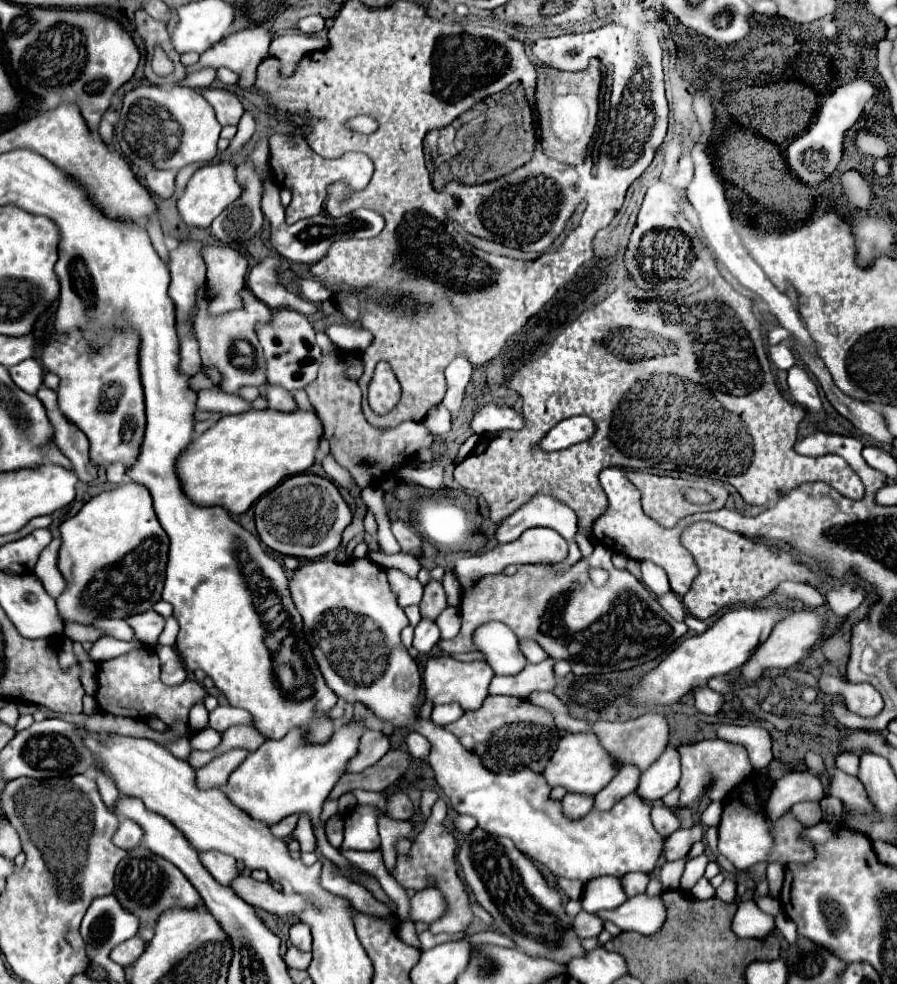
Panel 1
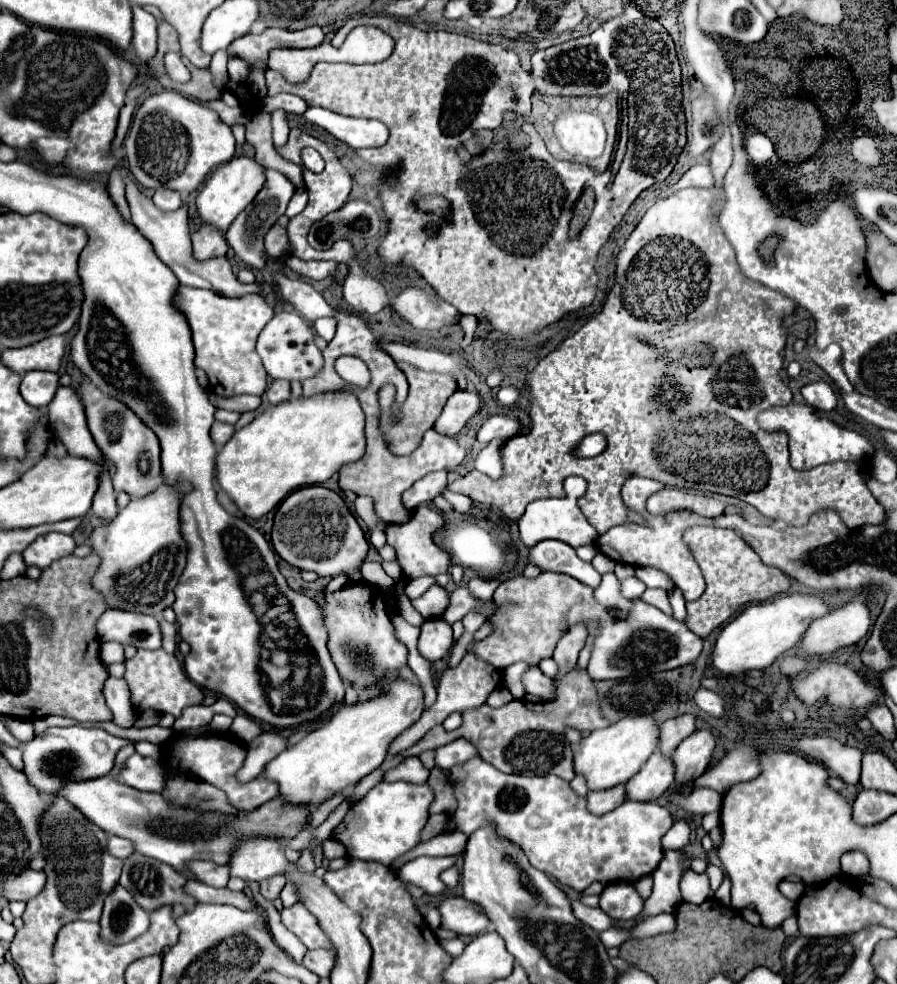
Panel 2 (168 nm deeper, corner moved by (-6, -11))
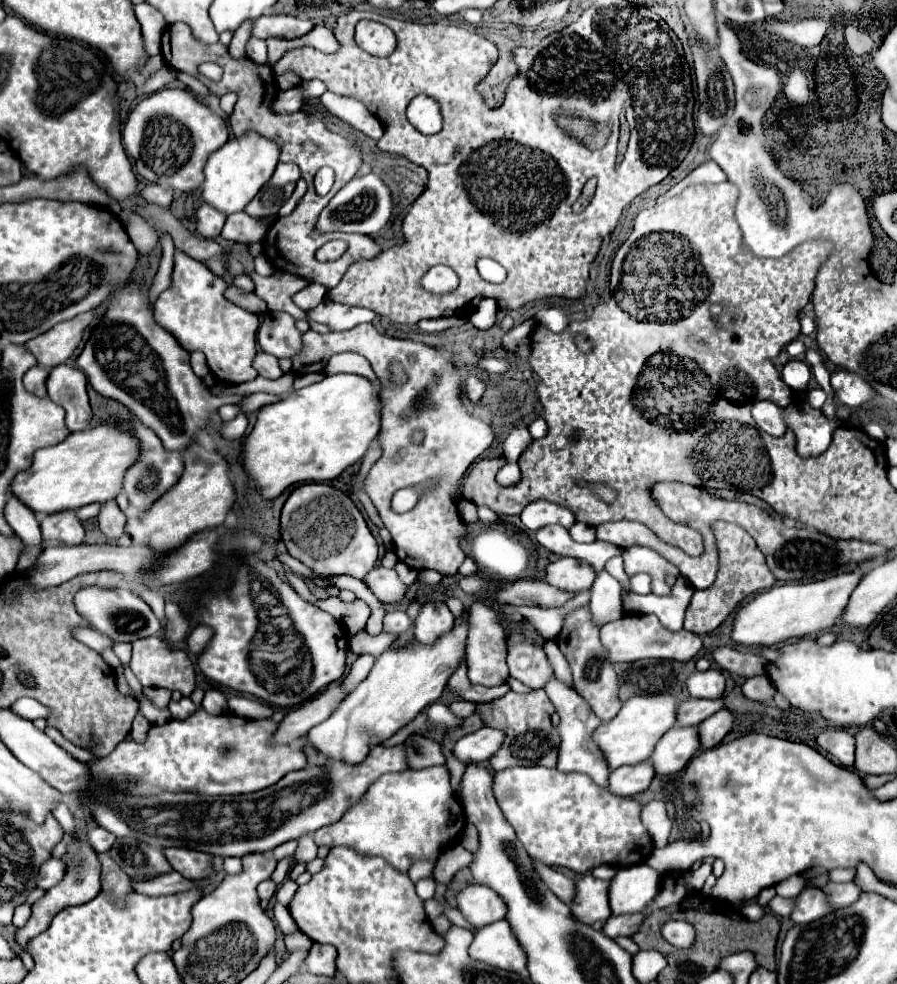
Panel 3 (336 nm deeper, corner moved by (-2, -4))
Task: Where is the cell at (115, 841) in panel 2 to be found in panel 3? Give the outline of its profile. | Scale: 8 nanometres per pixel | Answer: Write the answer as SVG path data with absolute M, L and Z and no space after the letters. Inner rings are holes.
M92 827L90 831L88 831L88 843L92 845L92 849L94 851L110 851L110 847L114 845L114 841L116 841L116 837L110 833L110 831L106 831L106 829L102 829L102 827Z

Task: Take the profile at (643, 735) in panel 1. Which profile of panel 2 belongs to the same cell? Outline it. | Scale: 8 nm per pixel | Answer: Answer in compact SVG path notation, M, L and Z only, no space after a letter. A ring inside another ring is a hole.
M684 714L684 716L678 716L678 718L662 722L660 724L658 752L662 756L670 756L676 750L676 746L694 732L694 720L696 720L696 716Z

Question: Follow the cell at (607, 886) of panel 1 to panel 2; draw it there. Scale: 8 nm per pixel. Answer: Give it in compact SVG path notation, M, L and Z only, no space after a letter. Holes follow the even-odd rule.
M618 882L604 888L600 894L600 908L614 920L632 920L642 912L644 900L636 892L634 884Z

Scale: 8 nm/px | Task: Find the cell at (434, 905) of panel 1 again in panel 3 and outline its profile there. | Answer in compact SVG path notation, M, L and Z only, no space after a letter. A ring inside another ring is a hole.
M470 885L460 891L458 909L474 927L484 927L506 917L504 901L486 885Z

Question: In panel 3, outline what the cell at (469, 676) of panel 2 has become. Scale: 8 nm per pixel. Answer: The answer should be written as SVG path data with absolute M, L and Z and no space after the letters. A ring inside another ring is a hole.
M474 601L472 607L468 609L470 615L470 635L468 635L468 655L466 655L466 663L468 663L468 677L474 685L502 685L508 681L510 673L508 673L508 665L506 665L506 639L508 633L500 621L500 615L488 607L482 605L480 601Z

